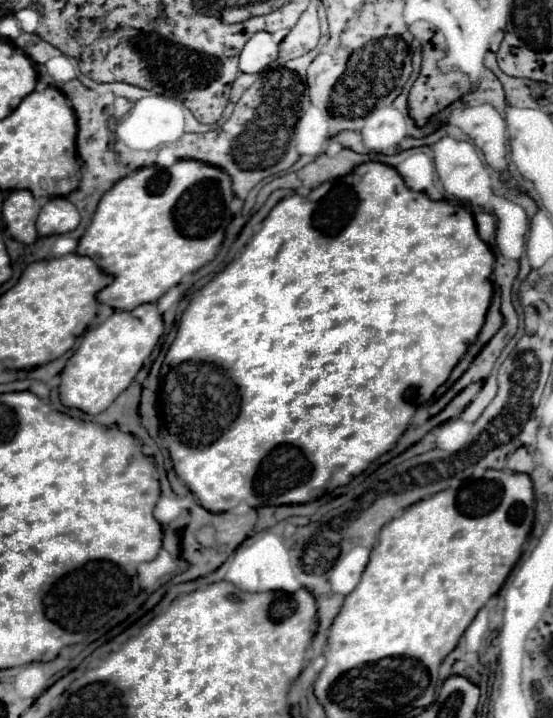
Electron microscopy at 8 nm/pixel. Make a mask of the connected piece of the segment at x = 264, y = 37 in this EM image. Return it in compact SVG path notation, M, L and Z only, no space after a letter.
M259 31L245 43L239 57L239 69L243 73L261 73L277 59L277 55L279 45L273 41L273 37L265 31Z

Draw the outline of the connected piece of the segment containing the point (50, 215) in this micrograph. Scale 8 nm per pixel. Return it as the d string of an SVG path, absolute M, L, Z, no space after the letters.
M65 197L49 199L37 217L37 231L41 237L69 233L79 225L77 207Z

